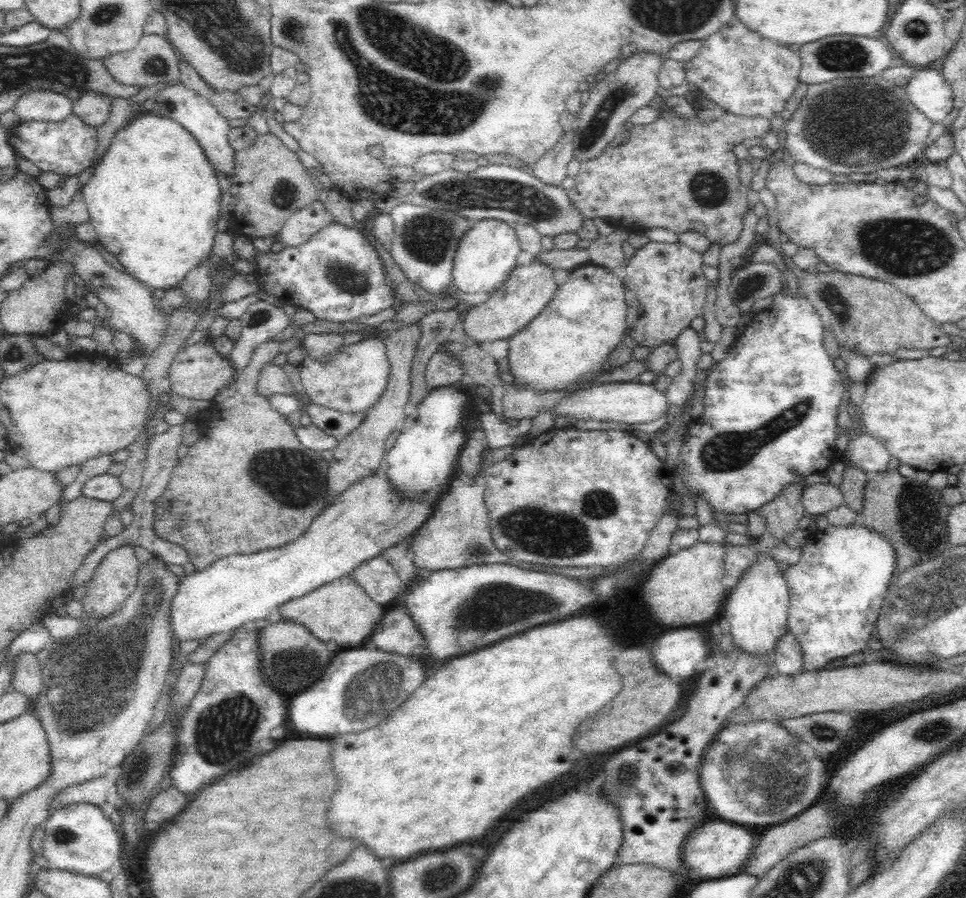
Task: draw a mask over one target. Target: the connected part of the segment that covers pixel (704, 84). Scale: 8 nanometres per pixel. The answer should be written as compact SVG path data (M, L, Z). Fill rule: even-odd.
M732 18L720 32L704 38L702 48L694 58L684 62L682 68L686 82L694 86L696 92L704 94L722 110L744 118L760 116L774 120L774 116L782 116L788 98L796 92L796 86L802 84L802 58L798 52L792 52L788 46L762 40L736 18Z

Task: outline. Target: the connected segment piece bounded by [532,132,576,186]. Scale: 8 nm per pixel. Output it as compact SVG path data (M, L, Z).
M576 132L564 134L556 148L548 152L540 162L532 164L532 174L548 186L562 186L568 176L568 162L574 158L574 136Z

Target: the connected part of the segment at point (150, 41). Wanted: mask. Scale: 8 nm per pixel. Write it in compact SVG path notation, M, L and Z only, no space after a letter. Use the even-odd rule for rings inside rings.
M148 34L142 36L138 48L134 48L132 52L120 52L120 54L112 54L108 58L102 60L108 76L118 84L118 86L138 86L138 88L146 88L146 86L156 86L156 84L176 84L180 82L180 70L178 70L178 58L172 52L170 42L166 40L166 36L156 36L156 34Z

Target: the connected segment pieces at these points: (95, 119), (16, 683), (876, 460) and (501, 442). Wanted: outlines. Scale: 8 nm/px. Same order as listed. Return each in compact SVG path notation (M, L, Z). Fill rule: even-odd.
M86 92L74 102L74 116L84 120L86 124L98 128L110 118L112 102L114 102L114 98L104 96L100 92Z
M20 652L14 664L14 676L12 676L12 690L24 694L32 704L42 694L42 670L38 656L32 652Z
M852 432L850 434L850 446L846 452L846 458L862 468L864 472L868 472L870 476L872 474L878 474L878 472L884 472L892 460L890 452L884 448L884 444L880 444L876 438L872 438L868 432L866 434L856 434Z
M494 412L480 414L480 422L482 422L482 430L486 434L486 440L488 440L488 448L492 448L492 450L510 446L516 440L516 436L528 434L534 426L534 422L530 418L526 418L524 422L510 422Z

